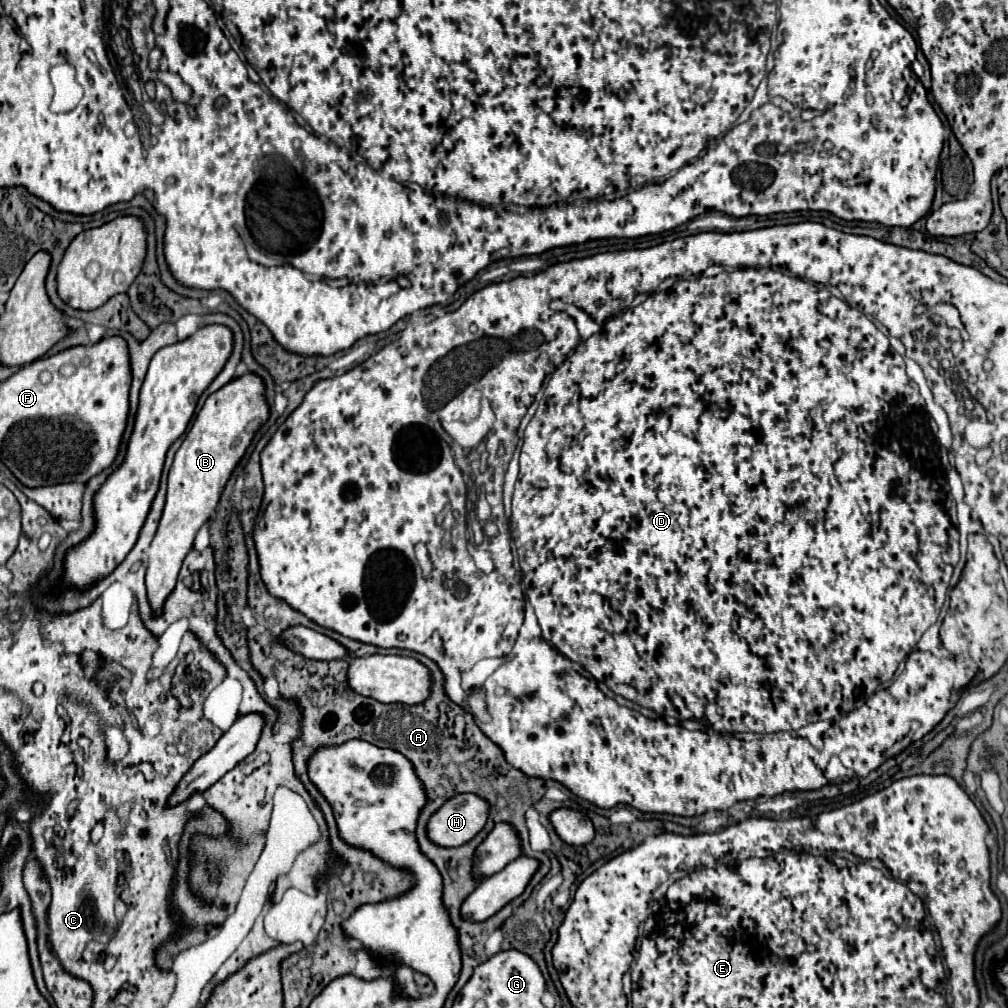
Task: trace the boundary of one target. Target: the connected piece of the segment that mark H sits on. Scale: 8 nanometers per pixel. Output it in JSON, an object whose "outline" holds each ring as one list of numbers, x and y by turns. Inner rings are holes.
{"outline":[[460,793,446,801,428,821,428,837,442,847,468,843,488,821,488,801,474,793]]}

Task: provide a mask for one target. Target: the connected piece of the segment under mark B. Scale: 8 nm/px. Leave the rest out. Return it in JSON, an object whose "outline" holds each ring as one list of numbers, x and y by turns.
{"outline":[[244,373,214,391,198,411,186,439,174,455,168,473,168,493,164,513,150,545,146,571,148,601,154,611,160,611,164,599,176,585,176,577,186,553,192,549,198,529,212,517,220,495,234,467,244,457,254,433,266,423,270,407,266,403,264,381,256,373]]}

